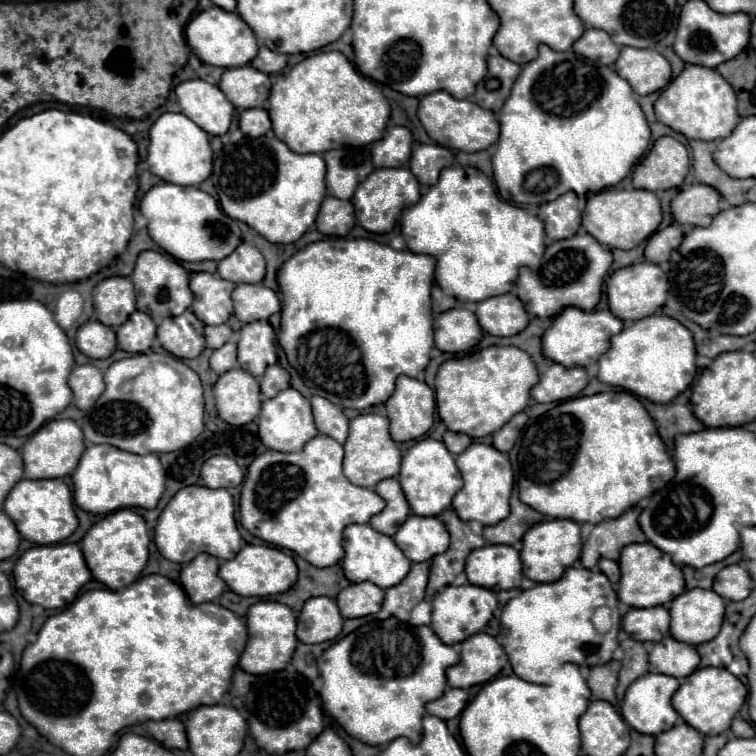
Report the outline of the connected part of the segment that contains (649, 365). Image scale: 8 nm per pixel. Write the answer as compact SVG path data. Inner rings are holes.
M650 315L648 319L632 321L618 335L612 337L610 351L598 359L598 379L612 387L622 387L630 393L646 397L654 403L670 403L676 395L680 395L696 375L696 349L692 341L692 333L672 317L666 315Z

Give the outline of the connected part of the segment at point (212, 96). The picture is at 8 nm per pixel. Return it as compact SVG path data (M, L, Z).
M192 79L180 83L174 91L182 113L200 129L204 129L210 137L226 135L234 107L216 85L210 85L202 79Z

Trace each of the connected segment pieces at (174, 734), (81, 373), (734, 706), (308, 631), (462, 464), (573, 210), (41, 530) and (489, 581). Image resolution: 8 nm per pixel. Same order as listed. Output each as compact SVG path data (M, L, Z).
M164 719L164 721L148 721L146 731L166 749L188 749L184 723L180 719Z
M78 365L72 369L68 385L74 393L74 405L78 409L92 409L96 399L104 393L102 371L94 365Z
M704 667L686 677L686 681L672 697L672 705L690 727L696 727L696 731L704 735L720 735L730 729L734 715L740 711L746 699L746 693L748 689L744 687L744 683L724 667Z
M314 597L308 599L304 609L298 615L296 637L302 643L324 643L332 641L342 633L342 615L338 605L330 597Z
M472 443L464 453L456 457L456 465L462 473L464 487L456 493L452 507L462 521L480 521L482 525L496 525L508 517L508 499L514 485L514 473L506 453L500 453L492 445Z
M566 193L566 195L560 195L560 199L552 203L540 205L538 219L544 223L546 235L552 241L568 239L576 235L580 227L580 211L578 211L576 193Z
M20 479L4 501L4 513L16 523L16 529L24 539L38 545L60 543L68 539L78 527L72 493L62 479Z
M484 545L466 557L466 575L472 585L492 591L516 589L522 581L520 555L510 545Z

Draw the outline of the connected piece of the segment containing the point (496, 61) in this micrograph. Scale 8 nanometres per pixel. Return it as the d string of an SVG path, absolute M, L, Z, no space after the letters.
M502 55L488 57L488 75L480 81L472 101L484 109L498 113L510 95L512 83L520 75L520 65L504 59Z

